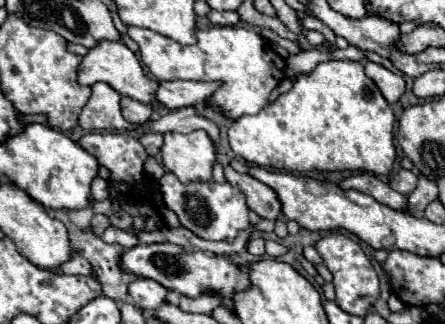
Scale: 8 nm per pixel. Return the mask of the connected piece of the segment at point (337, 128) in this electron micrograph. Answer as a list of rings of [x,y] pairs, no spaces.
[[[324,61],[314,71],[300,75],[288,93],[282,93],[274,103],[264,107],[258,115],[244,115],[228,129],[230,149],[260,167],[274,167],[280,171],[368,171],[374,175],[388,175],[394,167],[394,113],[380,89],[364,73],[358,61]]]

